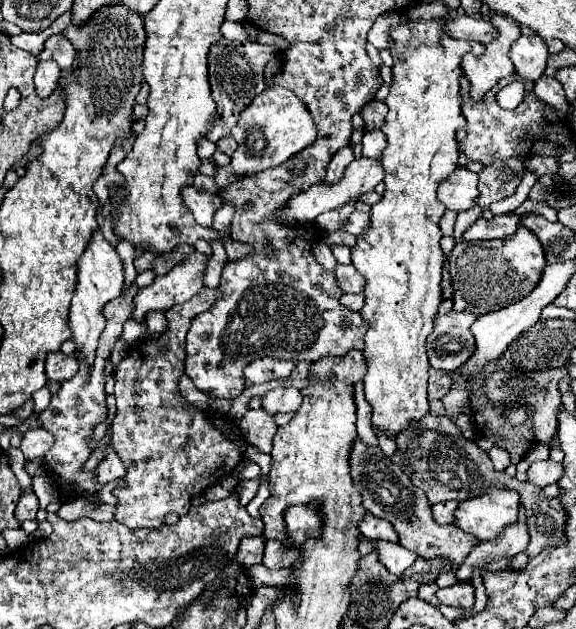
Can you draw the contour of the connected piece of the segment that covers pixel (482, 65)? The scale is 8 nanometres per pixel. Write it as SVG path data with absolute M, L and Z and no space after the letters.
M493 16L491 22L495 22L499 36L491 44L487 44L483 56L475 58L467 54L461 64L469 80L469 96L475 102L483 100L487 90L493 88L501 78L511 76L515 72L509 58L509 48L521 36L521 30L515 22L503 16Z

